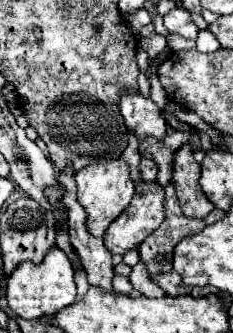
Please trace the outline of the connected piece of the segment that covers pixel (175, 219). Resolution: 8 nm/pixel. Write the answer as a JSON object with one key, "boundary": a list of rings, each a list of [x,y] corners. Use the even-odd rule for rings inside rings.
{"boundary":[[[171,185],[165,187],[165,219],[163,223],[141,243],[139,253],[141,261],[147,265],[149,275],[167,273],[171,271],[171,259],[173,259],[173,247],[187,235],[195,235],[203,231],[205,227],[203,219],[189,219],[183,215],[175,191]]]}

